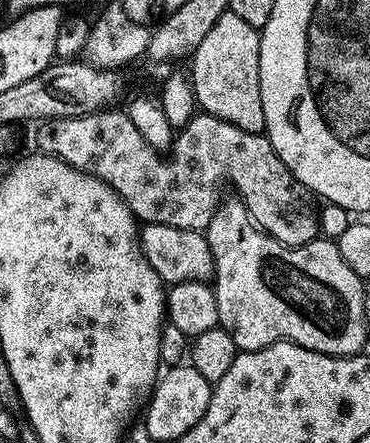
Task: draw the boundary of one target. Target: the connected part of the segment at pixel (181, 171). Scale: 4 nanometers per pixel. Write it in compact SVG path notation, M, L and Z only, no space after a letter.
M97 110L85 112L83 116L63 116L60 120L47 121L44 137L40 144L45 153L56 156L79 172L85 172L96 180L107 184L119 196L121 202L132 211L133 217L144 224L161 224L174 226L178 230L194 230L204 232L212 220L212 213L218 207L216 195L223 184L233 184L236 192L242 198L244 209L252 217L257 228L267 232L280 244L288 248L297 248L308 244L321 235L320 212L317 197L302 182L292 177L292 171L284 167L282 158L268 141L267 135L258 132L238 130L230 122L222 122L222 118L205 115L204 120L193 118L187 125L175 133L170 145L168 157L164 157L157 149L152 148L138 134L134 122L123 111Z

